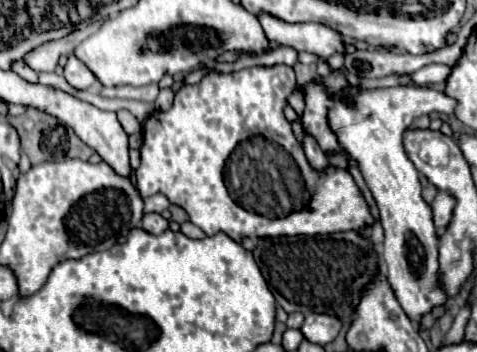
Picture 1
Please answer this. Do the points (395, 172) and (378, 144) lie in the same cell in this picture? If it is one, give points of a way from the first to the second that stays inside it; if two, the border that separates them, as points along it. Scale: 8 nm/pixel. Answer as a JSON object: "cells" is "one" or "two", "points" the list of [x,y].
{"cells":"one","points":[[391,154]]}

